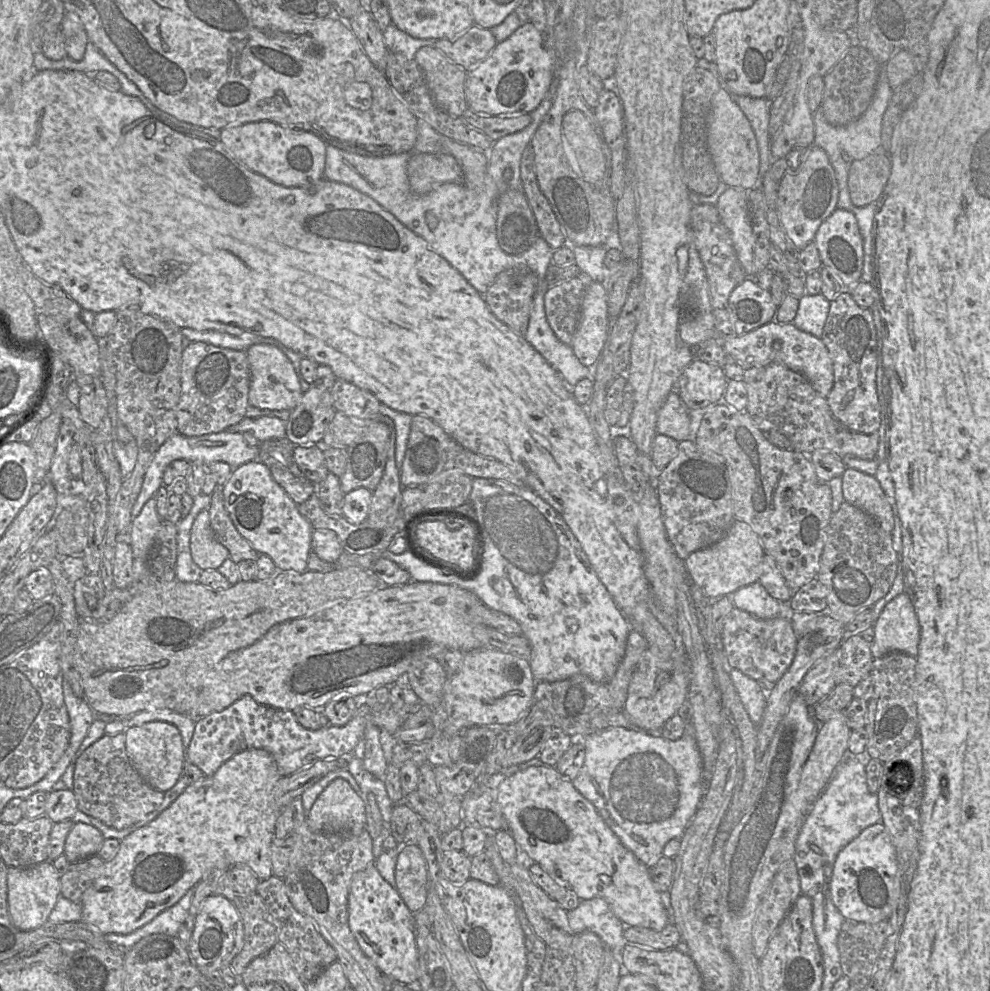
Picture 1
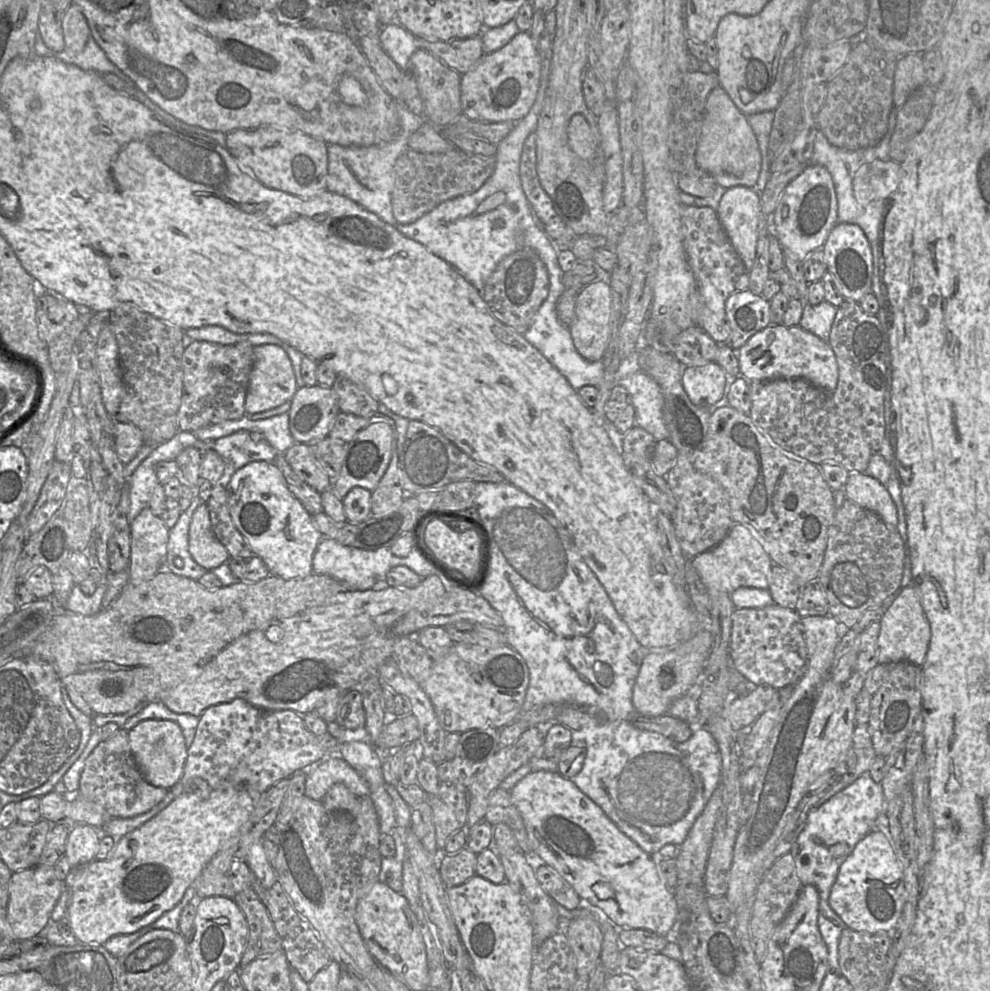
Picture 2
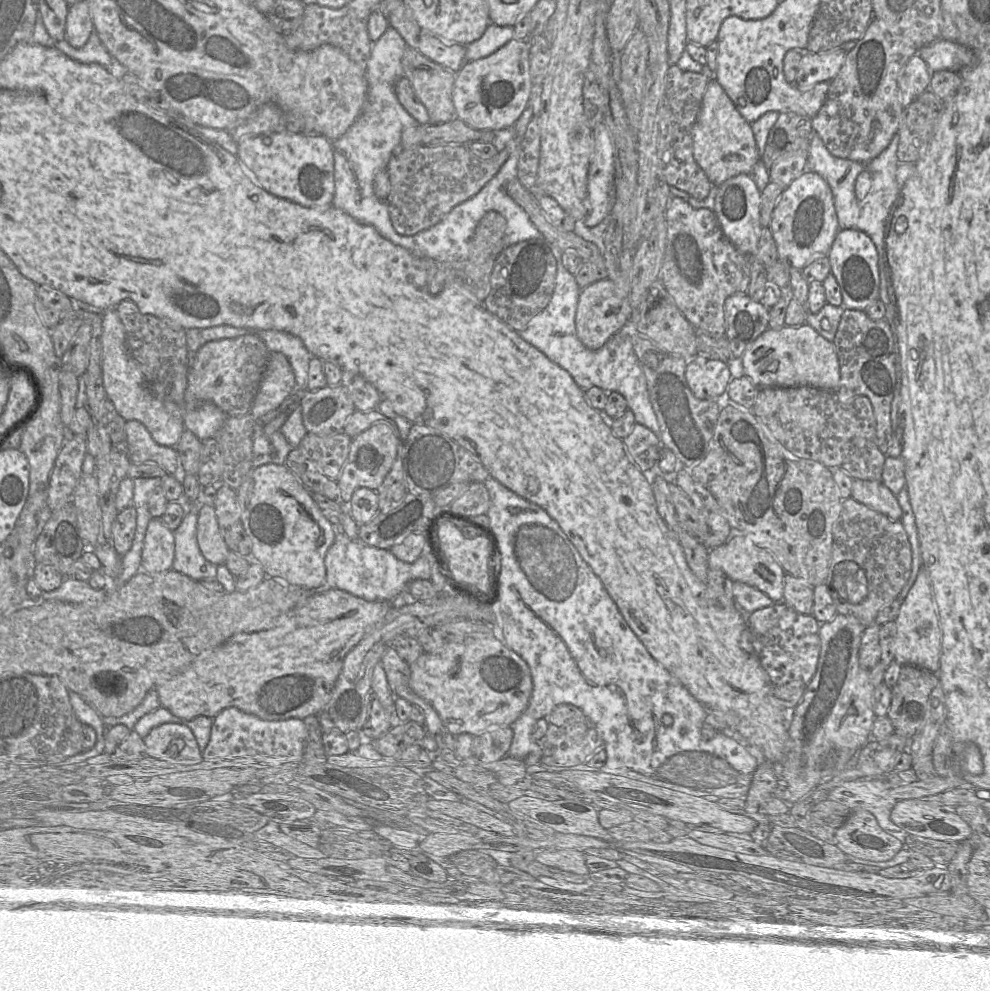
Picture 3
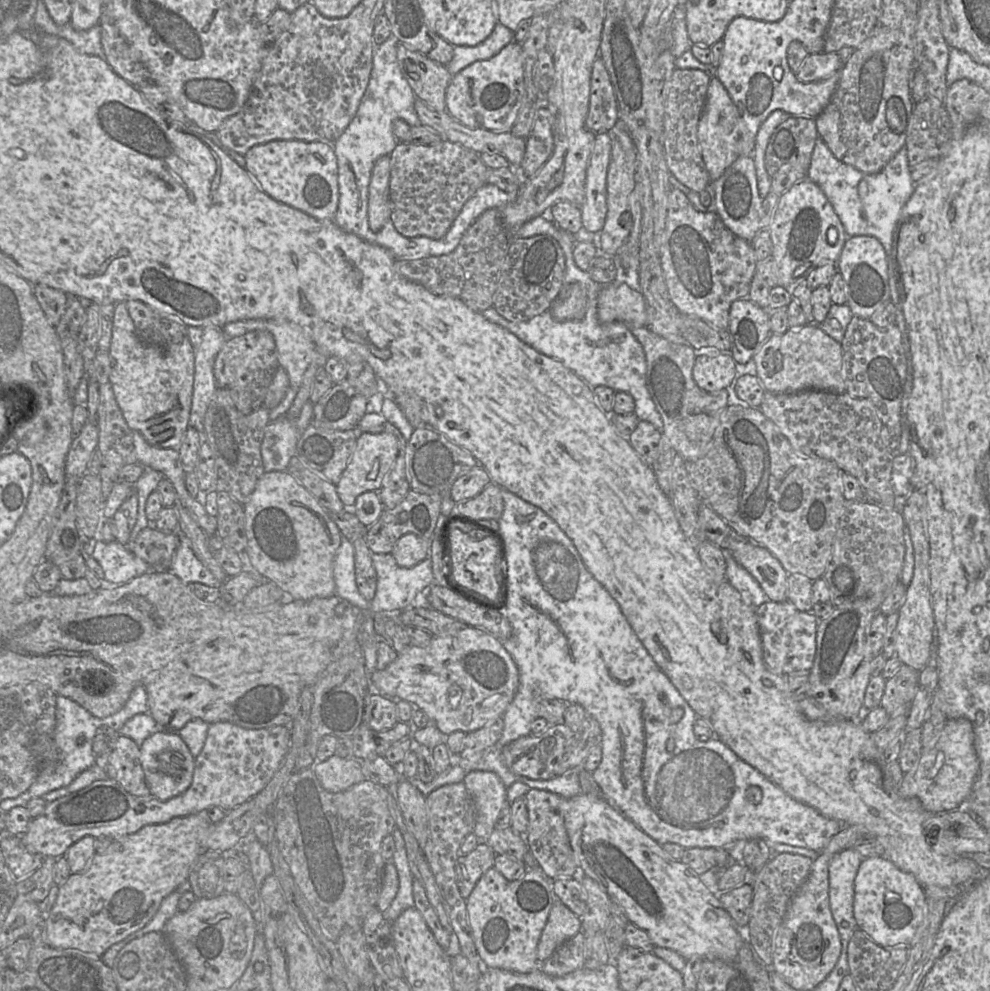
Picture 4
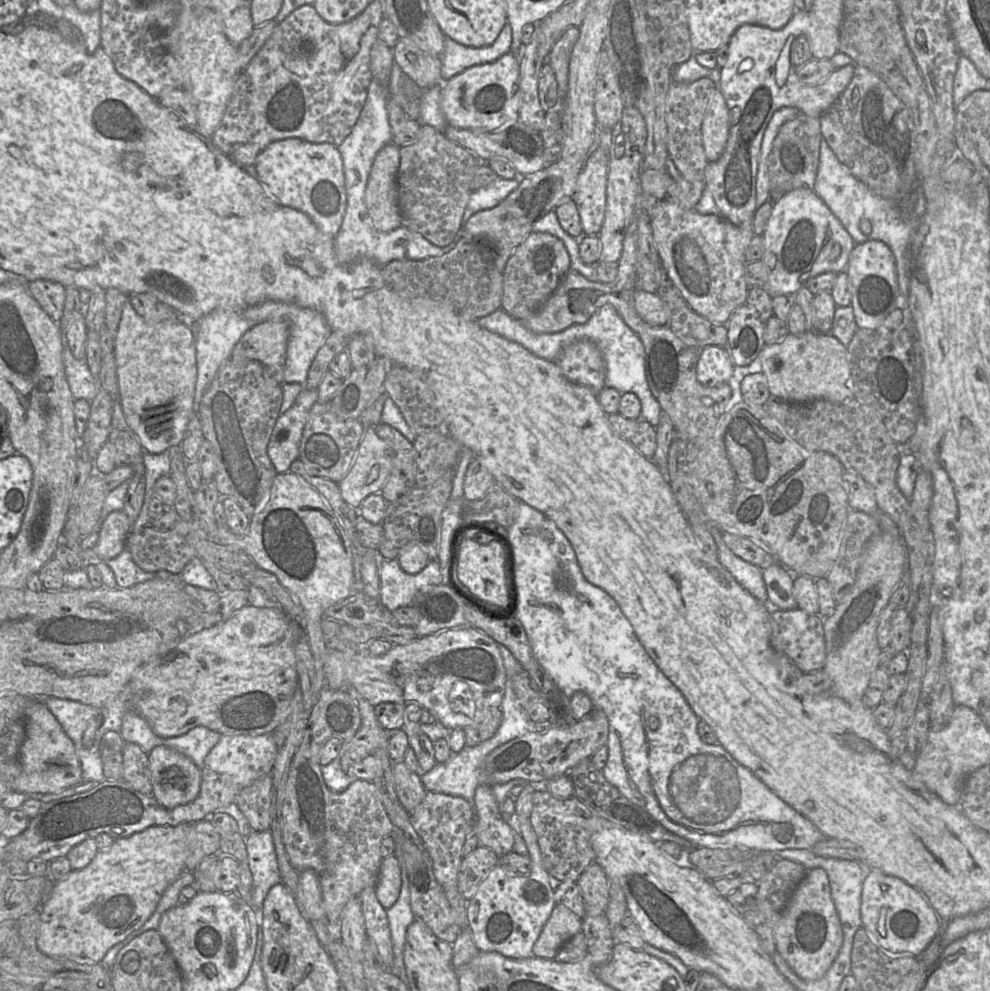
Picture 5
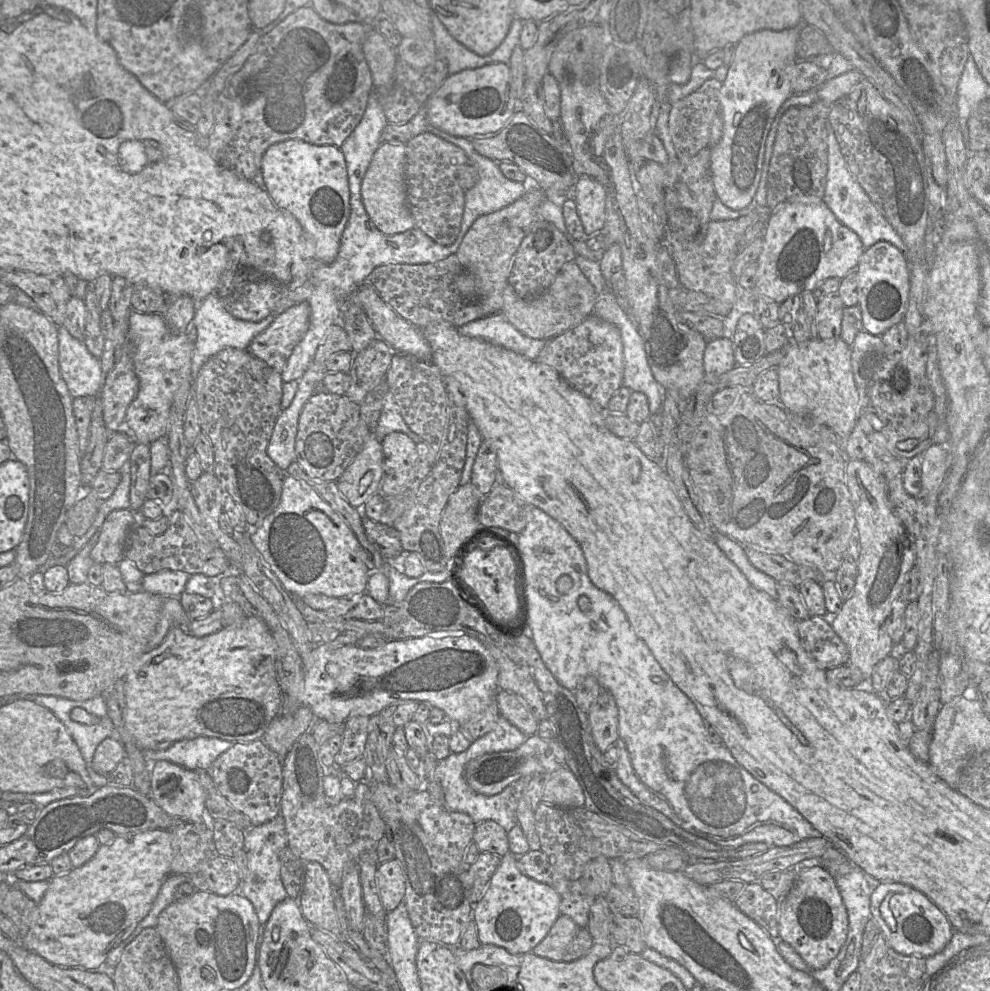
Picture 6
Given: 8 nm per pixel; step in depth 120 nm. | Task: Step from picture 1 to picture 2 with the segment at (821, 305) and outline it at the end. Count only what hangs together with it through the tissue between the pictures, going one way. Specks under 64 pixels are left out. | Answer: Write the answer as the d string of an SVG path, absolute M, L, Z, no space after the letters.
M826 300L817 305L805 302L799 326L828 342L836 313L837 307Z

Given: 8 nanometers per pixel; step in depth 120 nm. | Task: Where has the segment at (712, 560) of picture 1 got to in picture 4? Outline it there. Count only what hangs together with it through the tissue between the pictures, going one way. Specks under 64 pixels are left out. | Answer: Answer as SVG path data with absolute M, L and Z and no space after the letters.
M749 541L738 542L736 549L729 553L754 577L770 601L787 601L788 572L785 571L781 563L766 548L752 544Z

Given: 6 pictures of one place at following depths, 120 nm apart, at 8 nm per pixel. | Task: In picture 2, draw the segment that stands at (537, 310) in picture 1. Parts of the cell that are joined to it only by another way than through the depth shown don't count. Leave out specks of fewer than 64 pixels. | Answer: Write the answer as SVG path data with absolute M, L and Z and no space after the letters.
M554 262L550 269L552 269L552 278L549 278L547 298L535 313L529 328L523 336L541 352L576 391L585 385L598 386L604 376L603 362L602 360L595 362L585 360L574 346L569 327L559 320L556 312L556 303L566 287L561 280L563 271L559 265Z

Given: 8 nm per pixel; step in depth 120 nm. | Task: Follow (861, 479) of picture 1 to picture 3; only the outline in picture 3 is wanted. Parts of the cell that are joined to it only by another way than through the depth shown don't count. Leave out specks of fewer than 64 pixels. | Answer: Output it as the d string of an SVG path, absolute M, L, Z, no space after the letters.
M853 479L851 497L891 520L901 520L902 510L896 496L882 481Z

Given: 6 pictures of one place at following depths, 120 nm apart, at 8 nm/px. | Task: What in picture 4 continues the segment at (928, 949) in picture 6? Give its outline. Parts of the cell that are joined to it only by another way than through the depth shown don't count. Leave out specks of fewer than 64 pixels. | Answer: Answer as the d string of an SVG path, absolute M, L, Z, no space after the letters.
M886 857L864 858L854 881L853 913L858 929L884 948L908 948L927 924L927 899L919 881Z

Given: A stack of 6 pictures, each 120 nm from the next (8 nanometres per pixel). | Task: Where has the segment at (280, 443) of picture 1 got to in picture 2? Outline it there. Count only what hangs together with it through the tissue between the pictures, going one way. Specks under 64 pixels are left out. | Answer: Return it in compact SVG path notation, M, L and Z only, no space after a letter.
M279 453L274 463L282 472L288 489L301 502L310 515L323 512L321 493L302 480L290 467L284 454Z

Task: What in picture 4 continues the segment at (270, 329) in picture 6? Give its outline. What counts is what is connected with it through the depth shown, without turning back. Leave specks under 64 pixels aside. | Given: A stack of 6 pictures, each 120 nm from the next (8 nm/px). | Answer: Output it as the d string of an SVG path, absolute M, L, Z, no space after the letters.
M254 330L225 341L215 358L214 376L217 387L229 390L237 410L243 415L249 415L263 405L279 366L273 335L269 331Z

